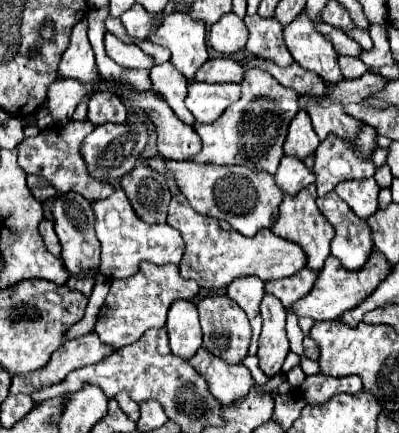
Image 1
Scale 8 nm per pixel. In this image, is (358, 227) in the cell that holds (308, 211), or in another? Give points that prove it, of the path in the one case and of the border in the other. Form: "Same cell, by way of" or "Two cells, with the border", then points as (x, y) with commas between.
Two cells, with the border (319, 197), (316, 200), (316, 204), (320, 212), (332, 223), (336, 231), (336, 235), (331, 243), (330, 255)

